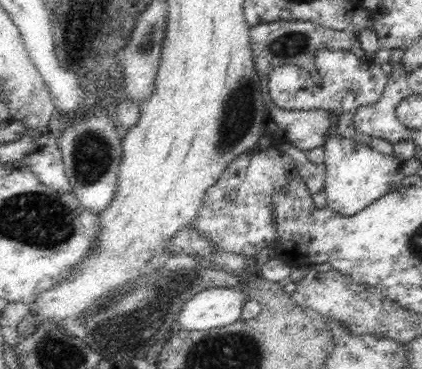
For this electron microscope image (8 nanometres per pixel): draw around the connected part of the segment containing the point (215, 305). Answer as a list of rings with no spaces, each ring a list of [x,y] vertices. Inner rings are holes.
[[[209,288],[196,293],[179,312],[177,320],[183,330],[210,330],[230,326],[241,319],[244,303],[249,299],[245,292],[235,288]]]

